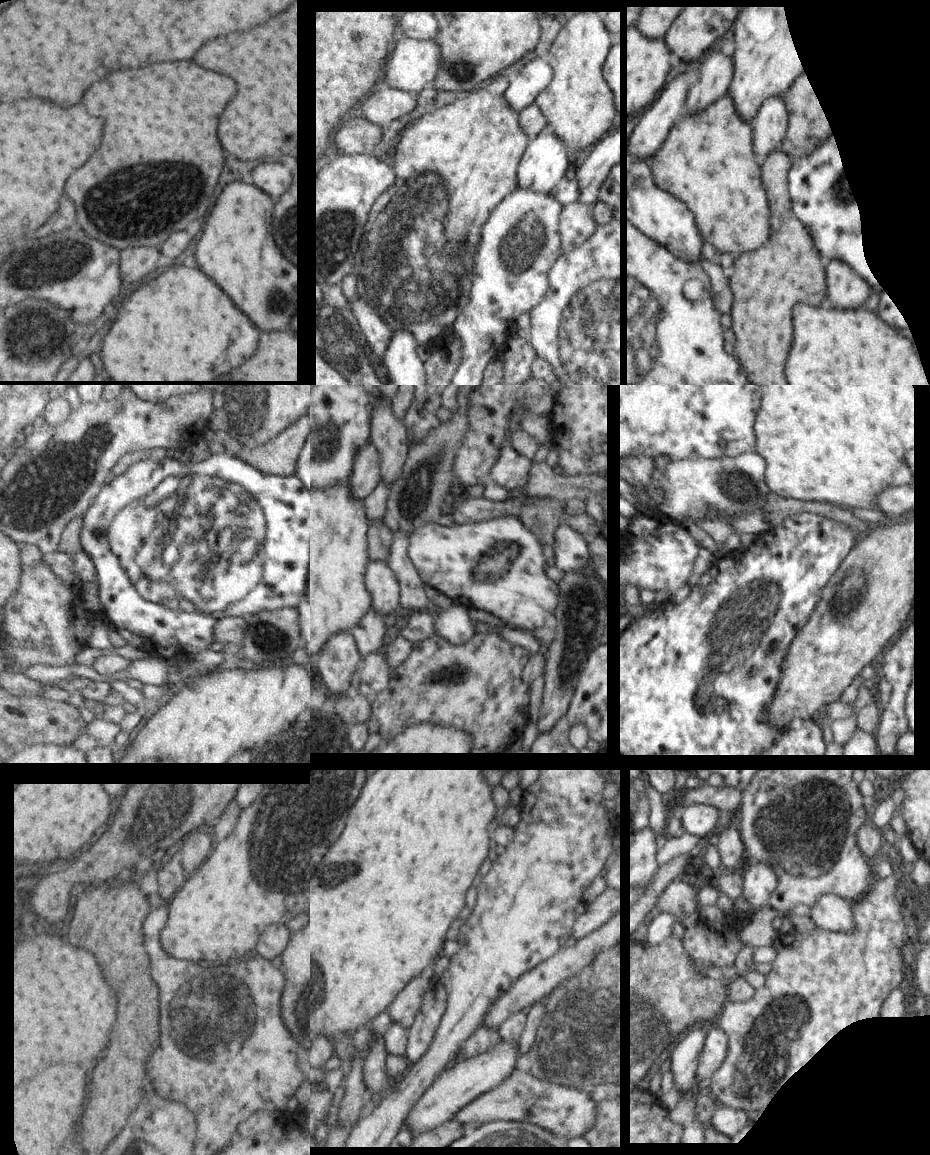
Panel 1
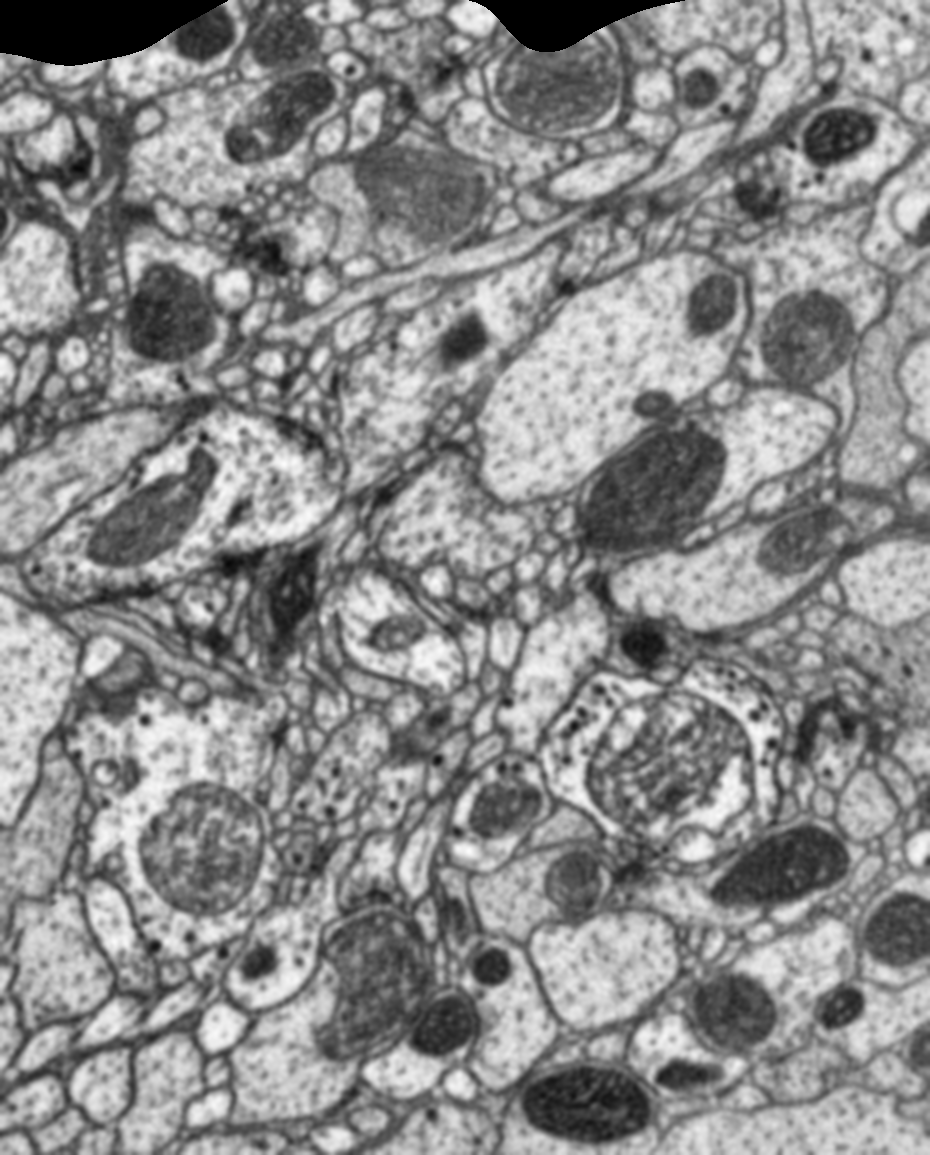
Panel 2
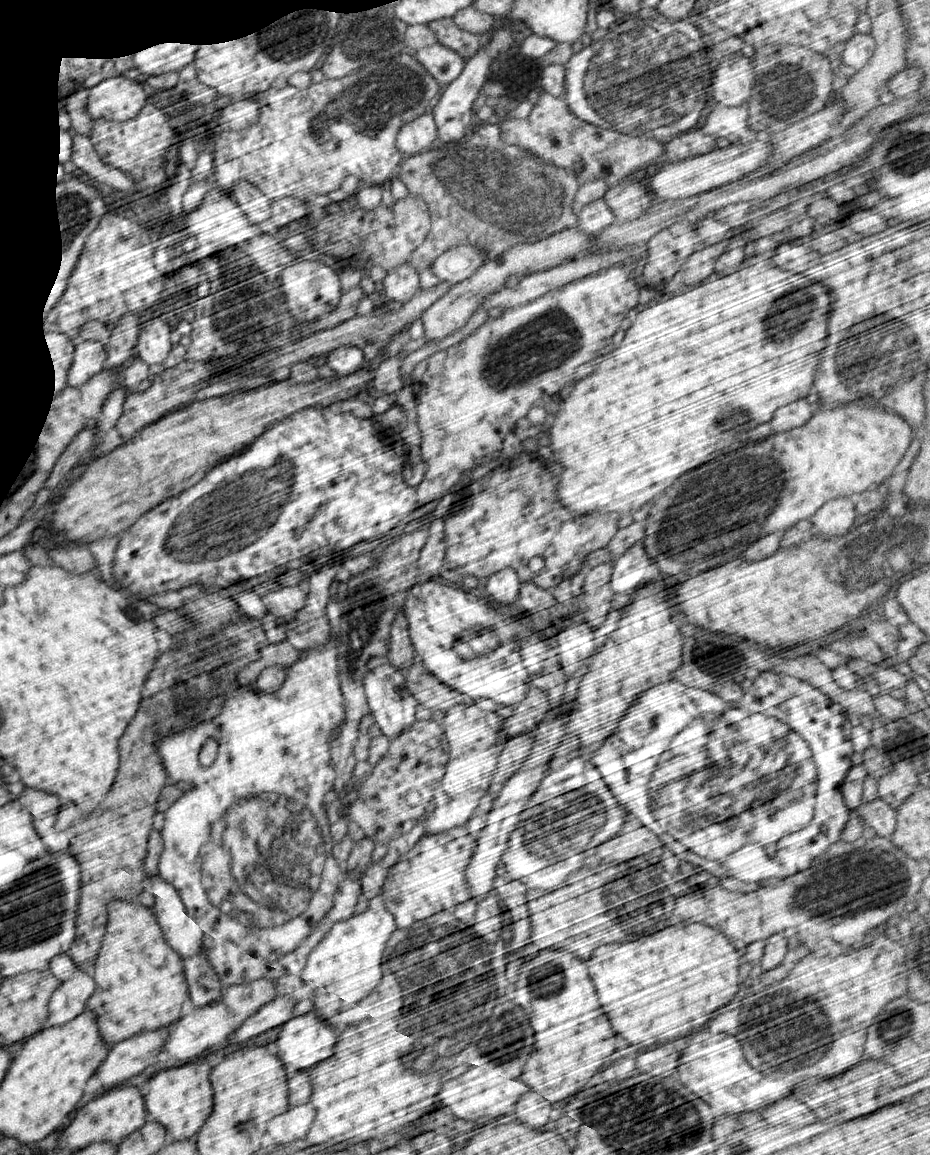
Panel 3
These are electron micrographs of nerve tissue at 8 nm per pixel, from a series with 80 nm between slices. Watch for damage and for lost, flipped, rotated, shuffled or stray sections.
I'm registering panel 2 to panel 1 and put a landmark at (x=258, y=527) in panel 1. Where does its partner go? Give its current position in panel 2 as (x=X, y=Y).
(x=599, y=762)

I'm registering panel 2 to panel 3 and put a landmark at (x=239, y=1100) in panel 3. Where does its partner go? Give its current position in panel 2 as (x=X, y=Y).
(x=166, y=1077)

